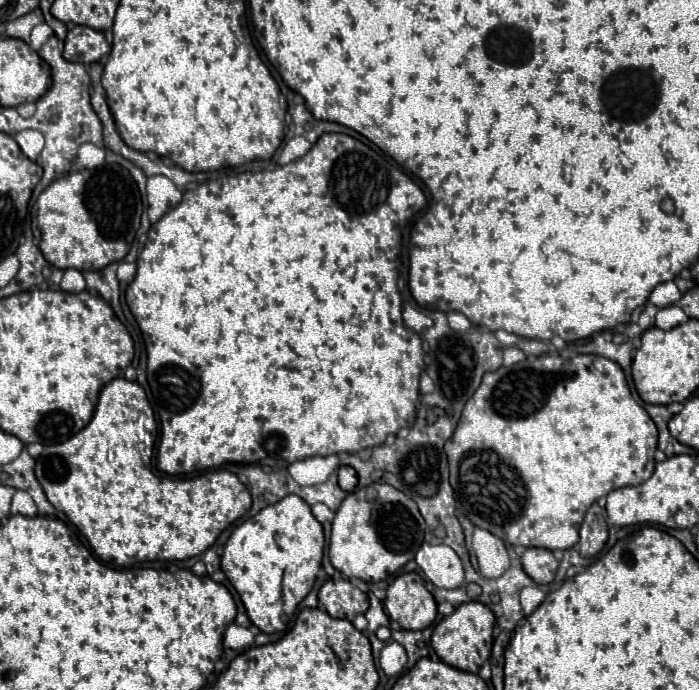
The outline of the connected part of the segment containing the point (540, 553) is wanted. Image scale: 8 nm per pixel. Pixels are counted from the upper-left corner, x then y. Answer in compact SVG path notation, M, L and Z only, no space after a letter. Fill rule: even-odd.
M529 547L523 557L521 557L521 565L525 569L525 573L539 585L543 583L551 583L555 579L555 571L559 567L557 557L553 555L553 551L549 549L537 549L537 547Z

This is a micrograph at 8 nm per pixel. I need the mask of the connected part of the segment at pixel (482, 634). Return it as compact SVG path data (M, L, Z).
M469 601L455 607L455 611L449 617L443 617L437 623L430 638L430 646L435 649L435 653L443 663L461 671L477 673L491 655L493 625L495 625L495 615L491 613L491 609L487 609L487 605L479 601Z

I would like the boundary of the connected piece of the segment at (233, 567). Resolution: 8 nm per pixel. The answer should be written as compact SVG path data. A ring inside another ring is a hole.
M287 495L275 505L267 505L231 533L221 557L221 569L237 589L255 627L263 633L277 633L287 627L285 619L295 613L315 583L323 547L323 527L313 517L311 507L297 495Z

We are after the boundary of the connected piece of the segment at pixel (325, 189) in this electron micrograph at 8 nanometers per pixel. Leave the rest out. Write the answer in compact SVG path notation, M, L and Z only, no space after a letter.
M325 133L319 137L319 141L313 145L313 149L303 155L297 161L291 161L287 165L279 165L273 171L259 171L259 173L241 173L235 177L225 177L219 181L209 181L199 185L195 191L185 191L181 203L173 209L169 209L155 225L151 225L149 229L149 239L137 259L137 275L131 281L131 285L125 291L125 301L131 309L131 313L135 315L143 339L145 339L145 349L147 349L147 379L149 379L149 387L151 387L151 395L153 395L153 407L161 419L161 443L157 449L157 469L169 475L183 475L183 473L193 473L193 471L203 471L203 469L211 469L211 467L219 467L225 463L253 463L253 465L269 465L269 467L287 467L293 461L299 459L307 459L307 457L323 457L323 455L337 455L337 453L357 453L361 449L367 447L377 447L383 445L385 439L389 435L397 435L401 429L407 429L413 425L415 421L415 403L419 399L419 377L421 371L425 369L423 363L423 347L421 347L421 337L415 331L409 331L403 325L403 305L401 305L401 297L399 297L399 289L397 289L397 257L401 250L401 229L405 227L407 219L413 217L419 209L423 209L423 205L427 203L423 191L419 189L419 185L415 185L401 169L399 165L385 153L377 153L373 151L369 145L361 143L359 139L353 139L349 135L343 133Z

